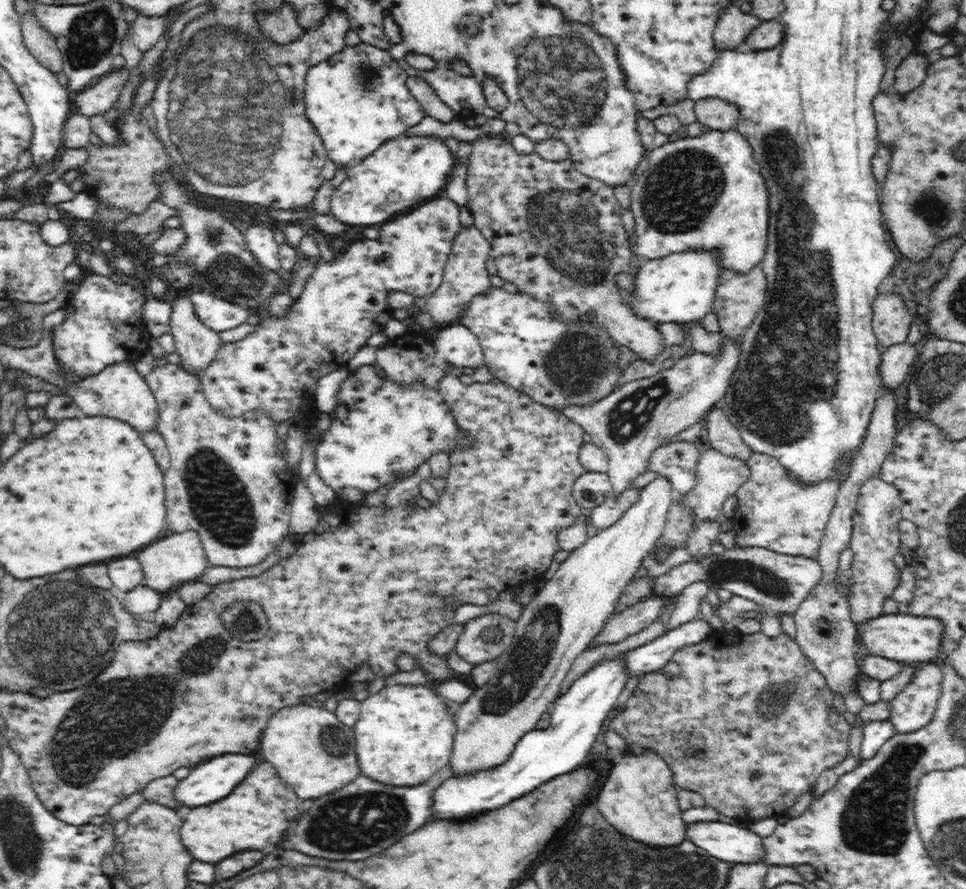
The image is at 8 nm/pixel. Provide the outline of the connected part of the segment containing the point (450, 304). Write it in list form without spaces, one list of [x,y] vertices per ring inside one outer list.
[[[475,226],[469,229],[461,228],[458,236],[454,239],[451,254],[446,261],[442,284],[434,292],[424,305],[424,310],[432,315],[432,321],[436,326],[458,324],[457,321],[467,310],[467,305],[472,298],[486,293],[488,286],[492,286],[486,260],[490,254],[490,243],[484,239],[482,233]]]

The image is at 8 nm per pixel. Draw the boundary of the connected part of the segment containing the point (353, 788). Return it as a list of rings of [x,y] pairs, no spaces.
[[[450,765],[443,766],[423,785],[408,786],[407,788],[384,785],[364,776],[353,779],[353,782],[342,790],[316,798],[312,802],[310,810],[306,812],[306,818],[300,820],[290,834],[294,850],[300,850],[300,852],[310,857],[327,859],[330,862],[362,861],[374,854],[383,852],[407,834],[427,824],[431,815],[430,808],[433,807],[433,792],[445,782],[445,779],[454,776],[451,773]]]

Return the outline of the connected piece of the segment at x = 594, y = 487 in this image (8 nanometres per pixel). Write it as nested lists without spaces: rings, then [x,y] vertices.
[[[586,471],[573,484],[573,497],[582,508],[600,506],[612,490],[607,473]]]

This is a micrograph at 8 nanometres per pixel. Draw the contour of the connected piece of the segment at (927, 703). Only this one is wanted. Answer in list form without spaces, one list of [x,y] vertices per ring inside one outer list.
[[[918,665],[909,683],[890,701],[889,721],[898,733],[910,733],[926,726],[934,716],[943,684],[940,666]]]

